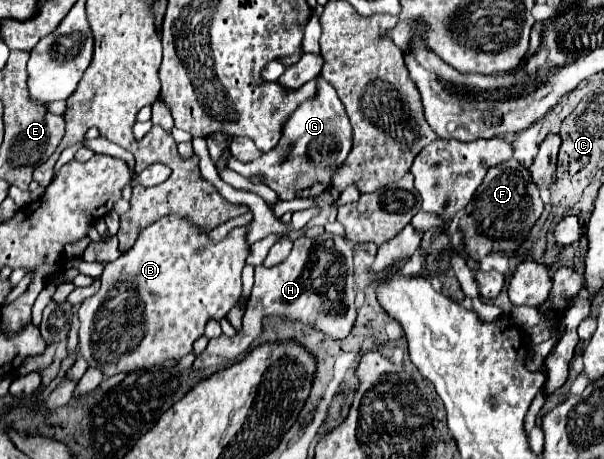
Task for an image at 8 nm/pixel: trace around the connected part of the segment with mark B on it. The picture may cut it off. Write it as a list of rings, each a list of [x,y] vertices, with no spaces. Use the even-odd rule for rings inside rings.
[[[165,215],[145,227],[127,253],[105,265],[101,289],[79,307],[79,353],[89,367],[101,369],[103,375],[111,377],[121,371],[151,367],[173,357],[181,359],[191,353],[195,339],[203,335],[205,323],[211,317],[225,317],[241,299],[241,269],[249,253],[247,233],[247,225],[235,227],[223,241],[215,243],[209,239],[207,231],[201,231],[191,221],[177,215]],[[135,299],[139,299],[141,305],[135,305]]]

